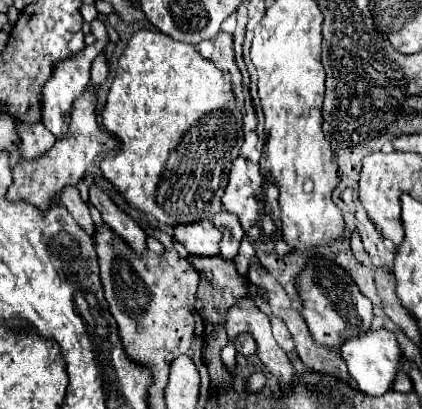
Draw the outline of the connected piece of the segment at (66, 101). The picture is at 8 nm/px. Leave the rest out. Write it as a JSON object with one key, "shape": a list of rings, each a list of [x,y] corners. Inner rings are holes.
{"shape":[[[94,19],[92,21],[92,33],[96,37],[96,43],[86,47],[84,51],[72,55],[72,59],[66,59],[64,63],[58,63],[56,69],[52,69],[52,79],[48,79],[48,83],[44,85],[44,99],[42,99],[42,123],[56,135],[64,135],[68,131],[68,117],[70,117],[70,109],[72,109],[72,103],[76,101],[76,97],[80,97],[86,87],[88,87],[88,81],[90,81],[90,65],[92,65],[92,59],[104,49],[106,41],[108,41],[108,33],[106,33],[106,27]]]}

